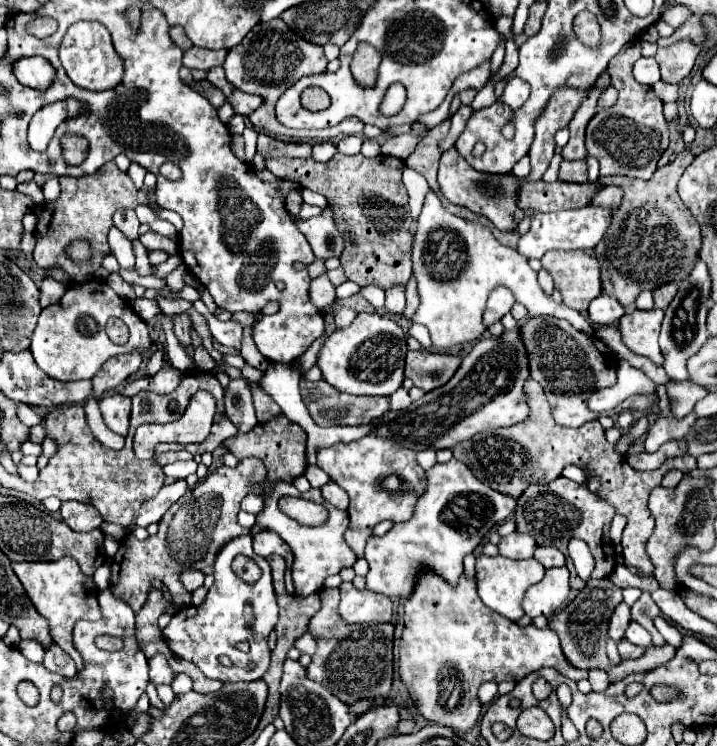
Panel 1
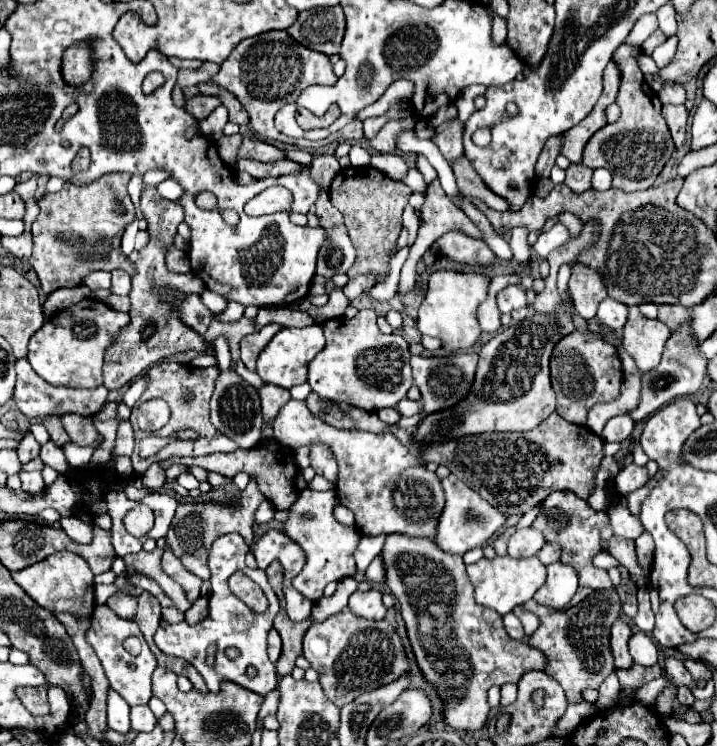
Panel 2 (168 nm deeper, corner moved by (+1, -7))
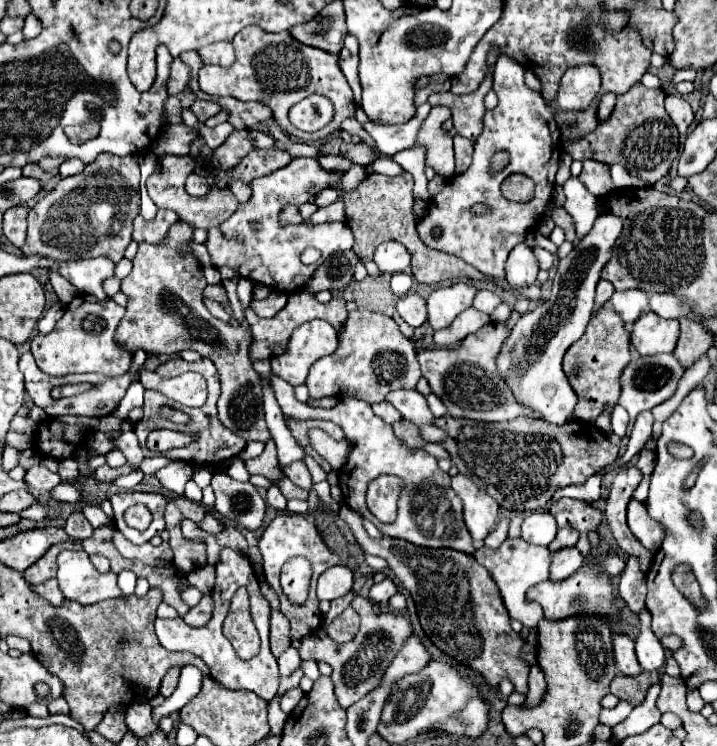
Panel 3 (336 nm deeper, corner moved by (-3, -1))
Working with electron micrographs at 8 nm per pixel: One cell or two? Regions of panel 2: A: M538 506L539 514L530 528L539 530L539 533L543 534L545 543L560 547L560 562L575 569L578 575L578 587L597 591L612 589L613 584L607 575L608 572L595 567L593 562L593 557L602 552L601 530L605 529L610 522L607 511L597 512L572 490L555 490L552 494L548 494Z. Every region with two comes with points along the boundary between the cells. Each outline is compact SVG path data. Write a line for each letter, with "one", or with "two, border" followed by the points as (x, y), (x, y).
A: one

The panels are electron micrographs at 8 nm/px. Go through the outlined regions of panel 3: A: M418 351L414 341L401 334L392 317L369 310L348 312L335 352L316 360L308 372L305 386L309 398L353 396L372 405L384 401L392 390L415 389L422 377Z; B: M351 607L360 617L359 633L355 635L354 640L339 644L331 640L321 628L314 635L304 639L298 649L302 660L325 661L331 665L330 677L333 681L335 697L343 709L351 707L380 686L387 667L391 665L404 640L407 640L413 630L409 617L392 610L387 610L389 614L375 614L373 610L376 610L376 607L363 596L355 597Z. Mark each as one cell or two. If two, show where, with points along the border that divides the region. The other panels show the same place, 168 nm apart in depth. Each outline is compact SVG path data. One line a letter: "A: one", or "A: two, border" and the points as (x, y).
A: one
B: one

